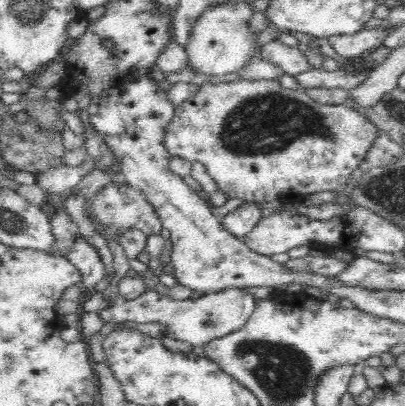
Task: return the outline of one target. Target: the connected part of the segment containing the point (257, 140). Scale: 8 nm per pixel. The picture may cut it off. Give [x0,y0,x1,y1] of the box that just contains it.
[164,79,380,202]

